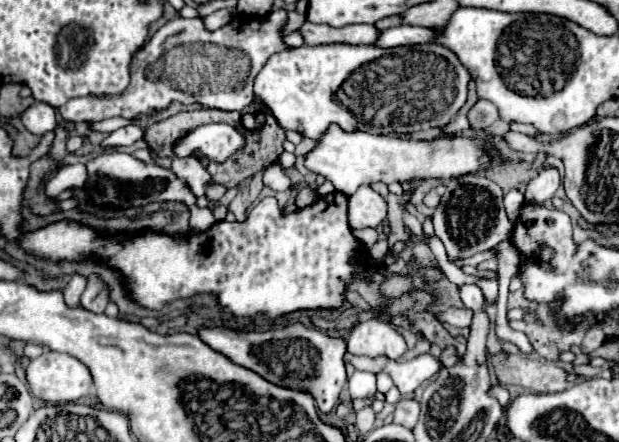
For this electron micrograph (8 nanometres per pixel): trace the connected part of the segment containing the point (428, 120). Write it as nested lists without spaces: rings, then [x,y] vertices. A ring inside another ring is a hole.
[[[333,43],[333,45],[301,45],[301,47],[289,47],[283,49],[279,53],[273,53],[269,57],[269,61],[263,65],[263,69],[257,73],[255,81],[253,81],[253,93],[255,93],[255,101],[259,101],[279,123],[279,127],[283,129],[293,129],[305,137],[311,137],[313,141],[317,141],[317,137],[321,137],[321,133],[325,133],[325,129],[329,127],[329,123],[337,123],[341,125],[341,129],[345,131],[365,131],[371,135],[391,135],[391,133],[417,133],[423,129],[431,129],[431,127],[443,127],[447,125],[457,111],[463,107],[465,99],[467,99],[467,85],[469,85],[469,71],[457,61],[457,55],[437,43],[425,43],[425,45],[411,45],[411,47],[397,47],[397,49],[373,49],[373,45],[341,45],[341,43]]]

